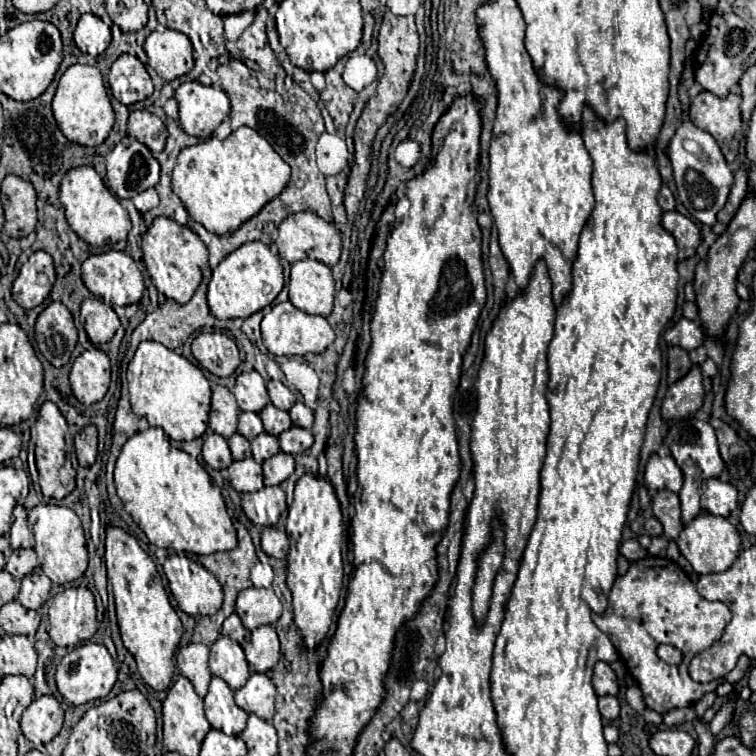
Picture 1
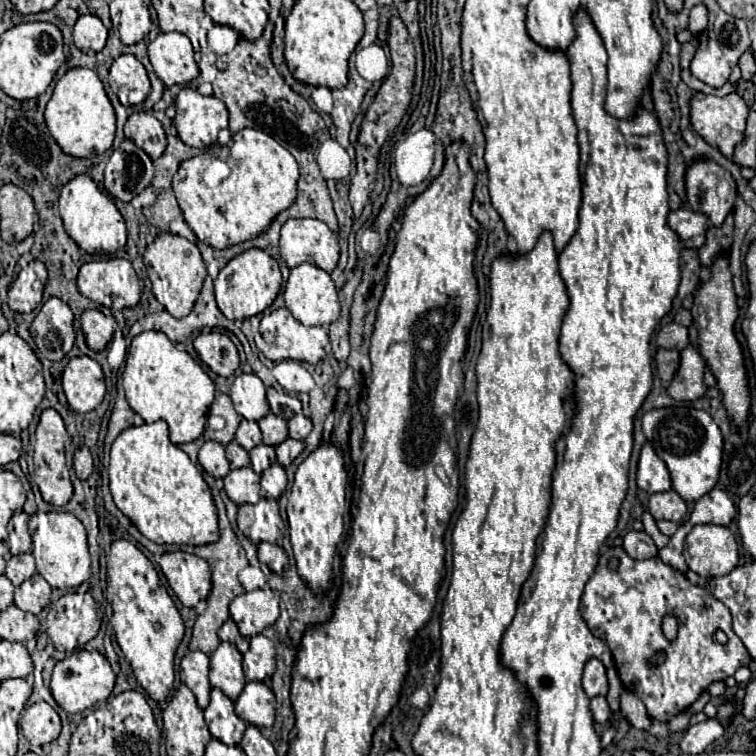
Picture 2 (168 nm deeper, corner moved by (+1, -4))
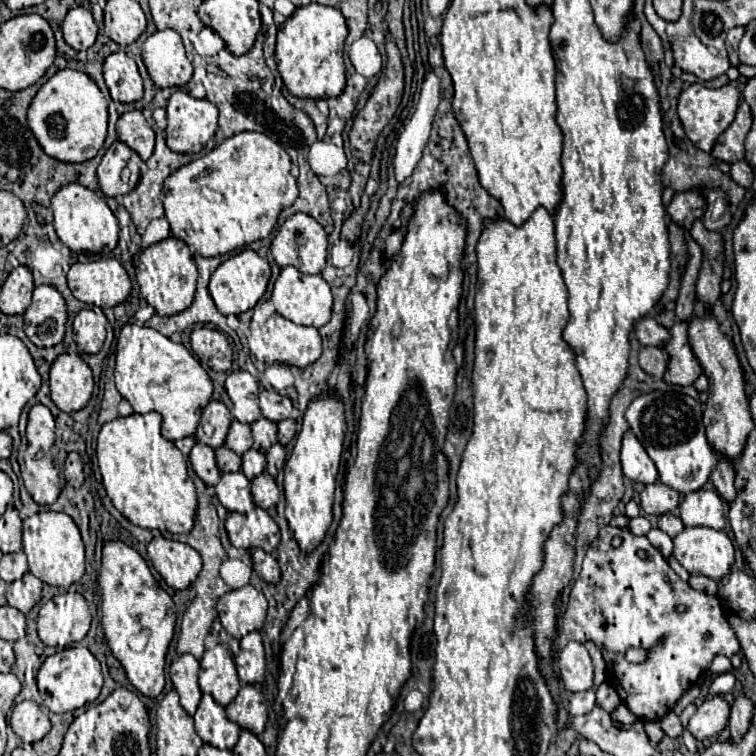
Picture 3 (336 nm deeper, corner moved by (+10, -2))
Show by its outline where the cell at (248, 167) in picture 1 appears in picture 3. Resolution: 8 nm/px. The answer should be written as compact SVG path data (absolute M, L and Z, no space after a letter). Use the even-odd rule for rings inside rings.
M242 132L224 140L216 150L178 168L164 182L164 210L166 220L170 222L170 232L178 240L192 246L196 254L206 258L228 254L270 236L280 212L292 206L296 198L298 186L296 178L290 174L290 156L280 144L258 132Z

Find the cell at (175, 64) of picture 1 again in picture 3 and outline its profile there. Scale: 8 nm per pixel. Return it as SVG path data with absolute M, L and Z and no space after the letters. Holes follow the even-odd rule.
M158 30L148 36L142 46L142 60L158 88L184 88L192 78L192 64L176 30Z

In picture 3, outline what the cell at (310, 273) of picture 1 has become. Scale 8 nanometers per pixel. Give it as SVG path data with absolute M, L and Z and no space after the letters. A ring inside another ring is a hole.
M294 266L282 268L280 276L274 282L272 302L280 316L284 316L286 320L292 320L294 324L302 324L302 326L322 328L330 320L330 312L332 312L332 294L330 294L328 282L322 276L302 274Z

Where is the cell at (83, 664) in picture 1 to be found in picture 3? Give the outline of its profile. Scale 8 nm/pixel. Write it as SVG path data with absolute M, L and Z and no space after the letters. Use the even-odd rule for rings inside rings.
M84 646L64 648L44 660L44 664L36 674L36 682L38 682L42 702L50 712L60 712L60 714L72 712L88 702L94 702L100 696L100 688L102 688L100 662Z

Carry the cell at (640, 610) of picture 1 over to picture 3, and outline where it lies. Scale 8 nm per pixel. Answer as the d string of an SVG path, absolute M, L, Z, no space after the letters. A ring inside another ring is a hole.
M606 526L598 536L594 538L594 544L590 544L580 576L576 578L570 602L564 612L562 620L562 634L568 640L576 642L588 642L592 640L606 660L606 684L610 684L622 698L622 702L630 708L630 712L640 720L660 720L664 718L674 704L680 700L680 696L696 684L702 672L706 672L714 660L714 656L724 654L732 658L740 652L740 644L726 624L722 606L716 598L710 598L704 592L698 592L690 588L686 582L678 578L678 574L668 566L668 562L662 558L662 554L648 542L646 536L634 536L628 528L614 528ZM622 536L622 546L612 548L612 538ZM644 548L650 554L650 560L642 560L638 556L638 550ZM676 606L686 606L686 610L678 612ZM710 632L710 634L708 634ZM666 638L662 646L658 646L658 640ZM630 646L646 650L646 660L640 664L630 664L624 654Z

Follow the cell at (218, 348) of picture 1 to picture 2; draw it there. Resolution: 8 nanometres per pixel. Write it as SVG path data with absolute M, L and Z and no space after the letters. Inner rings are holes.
M201 332L193 342L199 358L203 364L209 366L211 372L219 376L233 376L233 372L239 368L239 354L235 344L225 334L205 334Z

